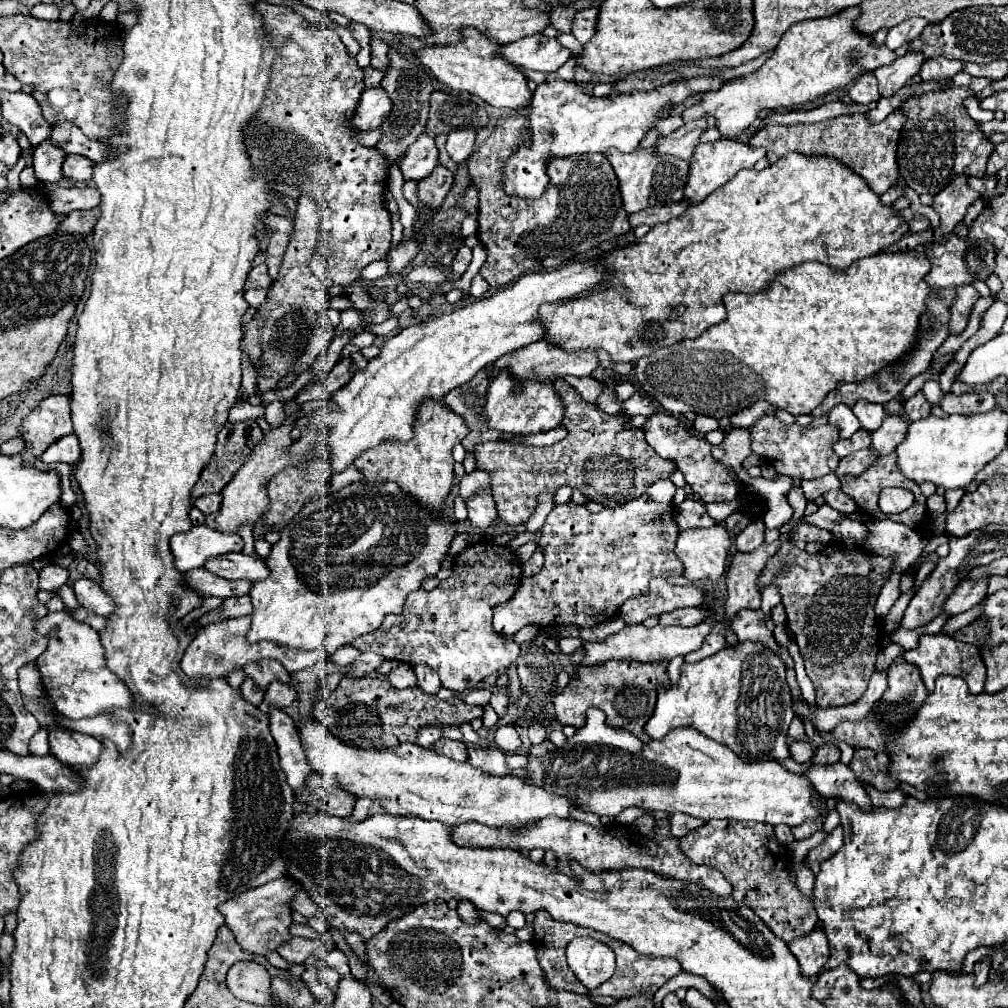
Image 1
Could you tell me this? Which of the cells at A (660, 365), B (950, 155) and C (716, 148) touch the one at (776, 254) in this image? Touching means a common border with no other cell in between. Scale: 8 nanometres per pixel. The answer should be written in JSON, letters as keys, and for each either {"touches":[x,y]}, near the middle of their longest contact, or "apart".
{"A":{"touches":[755,291]},"B":"apart","C":{"touches":[720,186]}}

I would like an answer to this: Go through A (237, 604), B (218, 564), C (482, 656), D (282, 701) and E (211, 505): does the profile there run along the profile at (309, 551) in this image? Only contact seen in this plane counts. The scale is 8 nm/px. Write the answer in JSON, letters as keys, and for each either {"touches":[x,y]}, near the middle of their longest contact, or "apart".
{"A":{"touches":[252,604]},"B":{"touches":[267,572]},"C":{"touches":[384,617]},"D":"apart","E":"apart"}

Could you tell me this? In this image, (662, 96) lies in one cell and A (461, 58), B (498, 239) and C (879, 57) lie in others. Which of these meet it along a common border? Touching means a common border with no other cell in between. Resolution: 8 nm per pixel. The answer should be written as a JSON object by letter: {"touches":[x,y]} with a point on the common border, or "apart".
{"A":{"touches":[531,100]},"B":{"touches":[545,167]},"C":{"touches":[715,90]}}

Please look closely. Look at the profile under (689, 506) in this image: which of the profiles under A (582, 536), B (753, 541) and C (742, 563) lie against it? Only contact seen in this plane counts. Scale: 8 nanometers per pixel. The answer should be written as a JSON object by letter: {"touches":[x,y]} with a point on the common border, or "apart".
{"A":{"touches":[674,520]},"B":"apart","C":"apart"}

